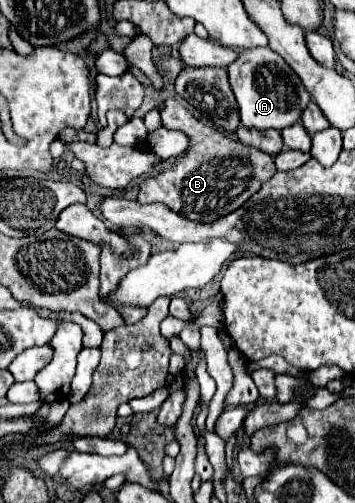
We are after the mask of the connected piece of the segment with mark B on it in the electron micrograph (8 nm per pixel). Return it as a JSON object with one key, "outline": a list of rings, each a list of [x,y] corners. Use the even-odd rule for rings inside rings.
{"outline":[[[166,99],[160,115],[164,127],[180,129],[190,137],[190,149],[172,167],[166,167],[164,171],[140,181],[140,203],[160,201],[196,223],[212,223],[238,209],[262,187],[262,183],[266,183],[276,173],[276,165],[270,155],[254,147],[246,147],[226,133],[206,127],[178,101]]]}

